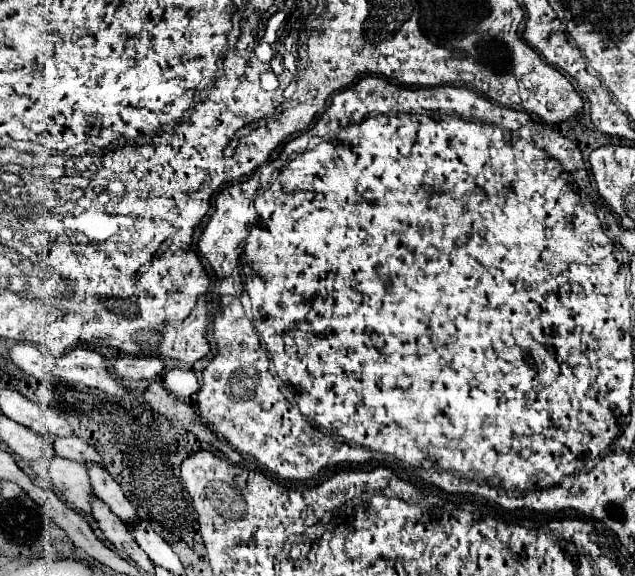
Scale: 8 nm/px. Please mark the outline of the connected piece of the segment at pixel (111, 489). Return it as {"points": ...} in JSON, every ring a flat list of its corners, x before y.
{"points":[[91,462,91,464,85,464,87,466,87,474,89,474,89,480,91,480,91,486,93,486,93,492,97,498,101,498,123,522,131,522,137,518,137,512,135,508,131,506,131,502,125,498,123,490,119,488,119,484,111,478,111,474,97,466,97,462]]}

